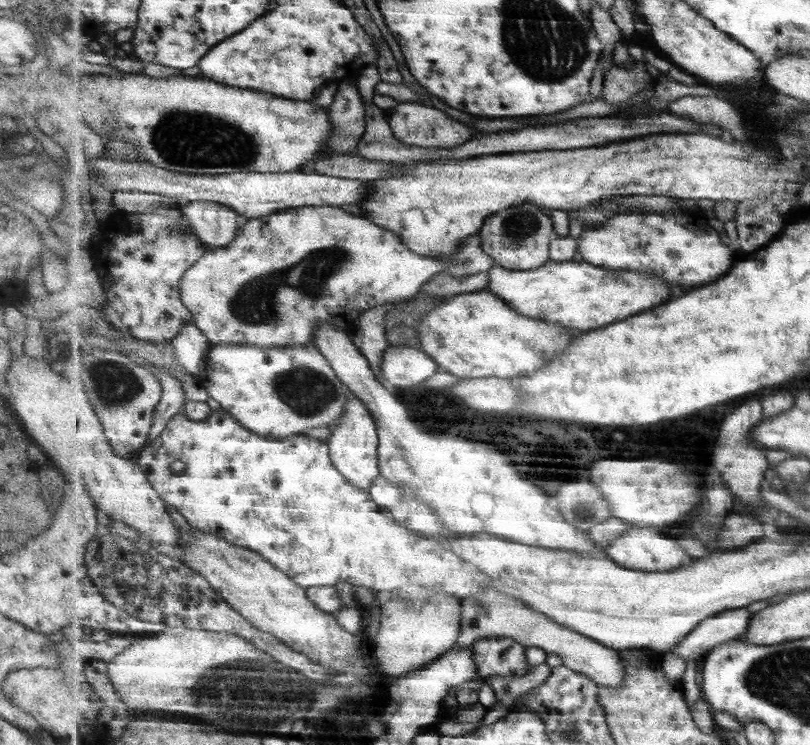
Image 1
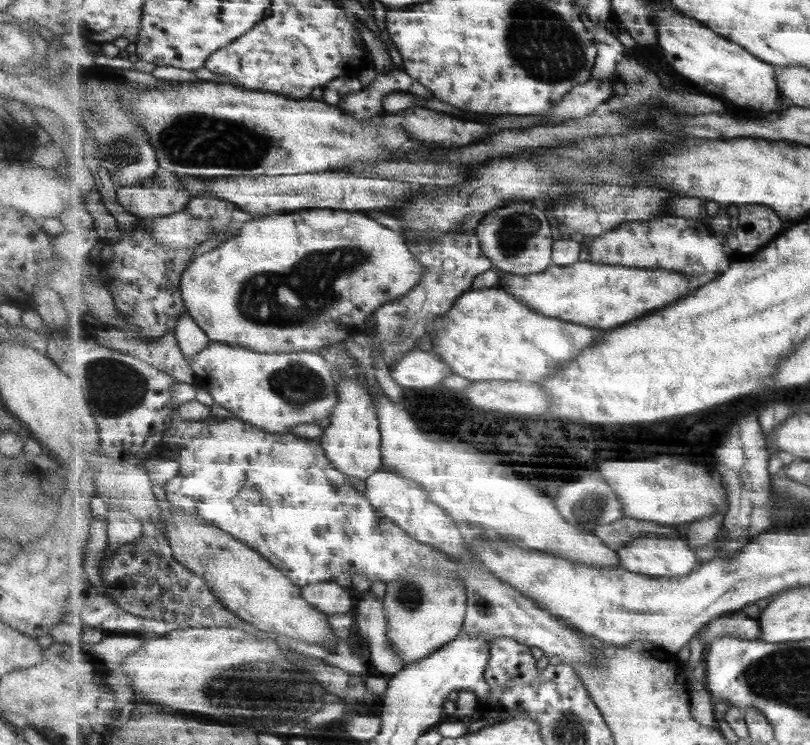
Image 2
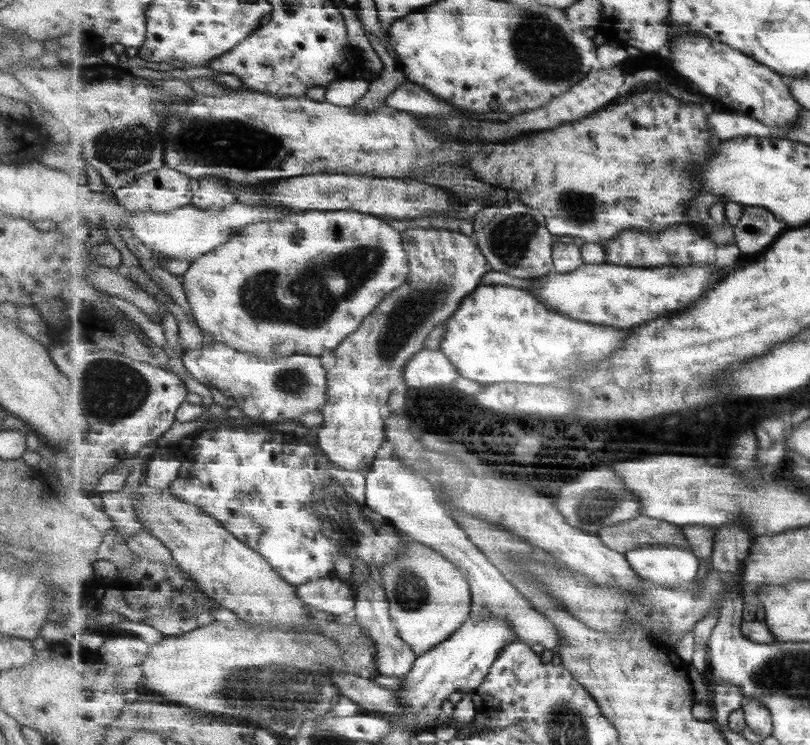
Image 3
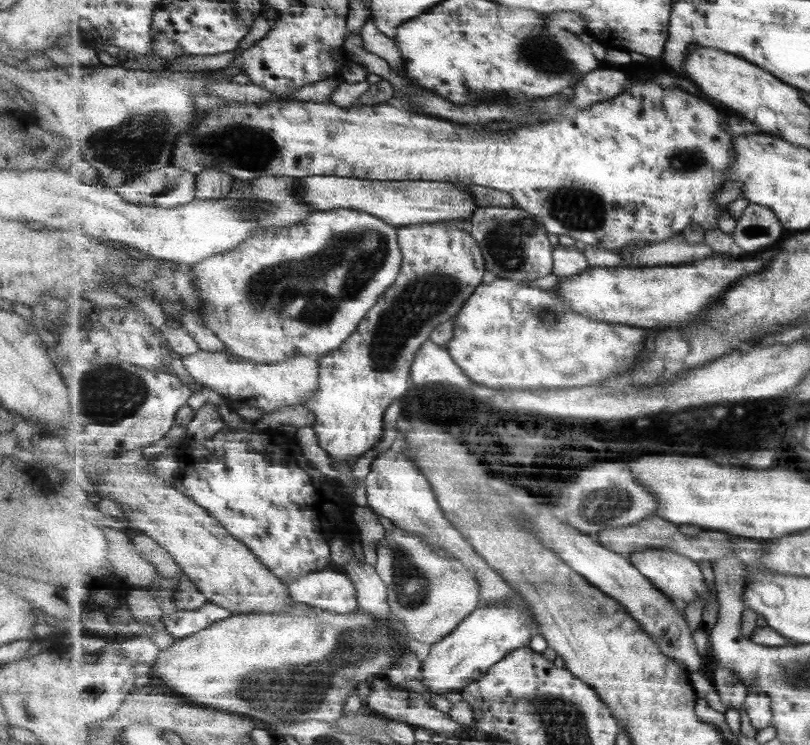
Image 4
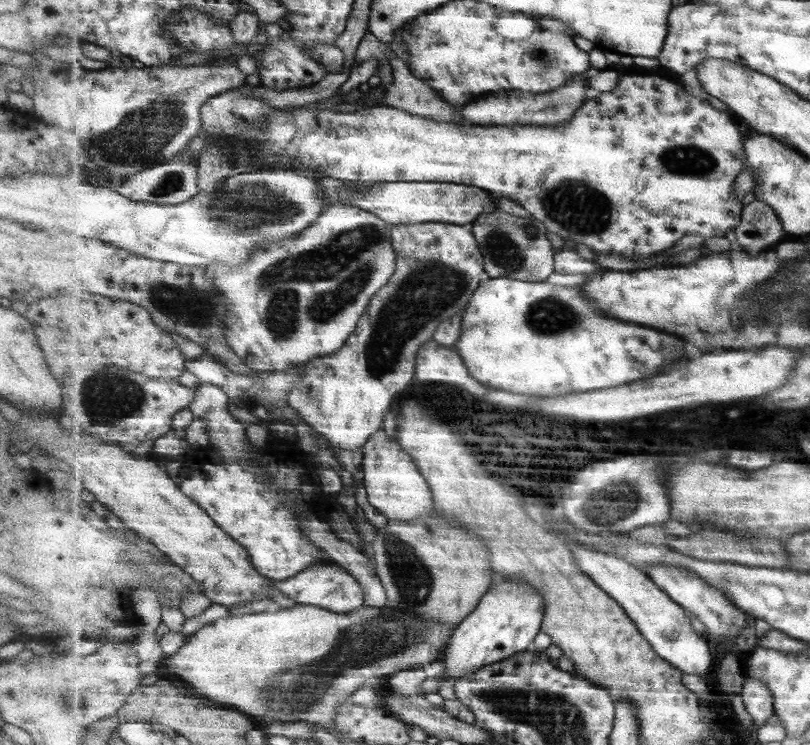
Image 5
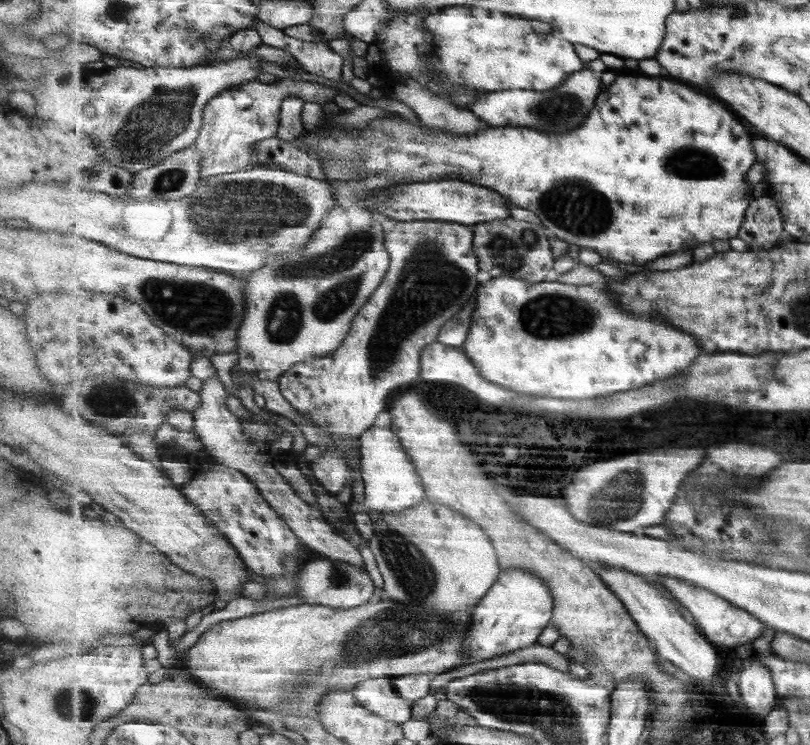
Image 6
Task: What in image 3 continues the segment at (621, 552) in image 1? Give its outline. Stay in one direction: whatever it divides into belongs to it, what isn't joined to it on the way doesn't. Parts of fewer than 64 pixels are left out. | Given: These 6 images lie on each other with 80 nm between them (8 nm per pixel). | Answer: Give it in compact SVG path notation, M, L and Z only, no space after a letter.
M643 545L627 551L626 558L641 579L666 587L690 587L701 570L693 551L679 545Z

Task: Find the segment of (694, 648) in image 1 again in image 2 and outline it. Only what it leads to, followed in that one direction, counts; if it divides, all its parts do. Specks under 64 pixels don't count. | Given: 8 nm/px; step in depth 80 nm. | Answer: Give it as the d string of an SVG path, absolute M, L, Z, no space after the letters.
M738 611L725 614L706 624L706 629L700 636L705 651L709 644L720 636L737 636L743 640L757 641L762 638L762 630L759 628L757 617L748 615L746 611Z

